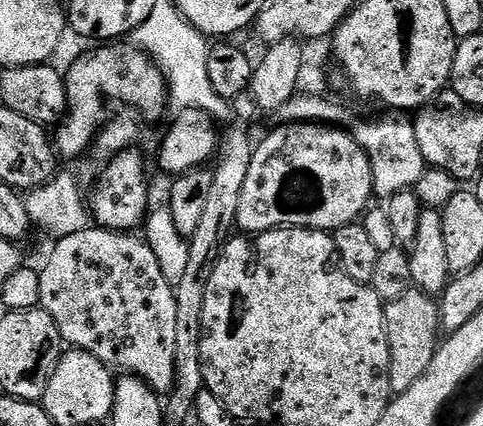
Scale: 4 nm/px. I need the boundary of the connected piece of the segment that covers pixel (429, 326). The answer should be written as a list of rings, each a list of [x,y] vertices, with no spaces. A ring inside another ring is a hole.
[[[412,289],[404,297],[385,304],[385,309],[388,349],[390,350],[390,364],[388,365],[390,390],[394,395],[399,395],[404,393],[404,389],[412,389],[412,385],[416,385],[416,381],[424,377],[428,365],[432,365],[432,357],[438,351],[440,346],[438,303],[431,296]]]

